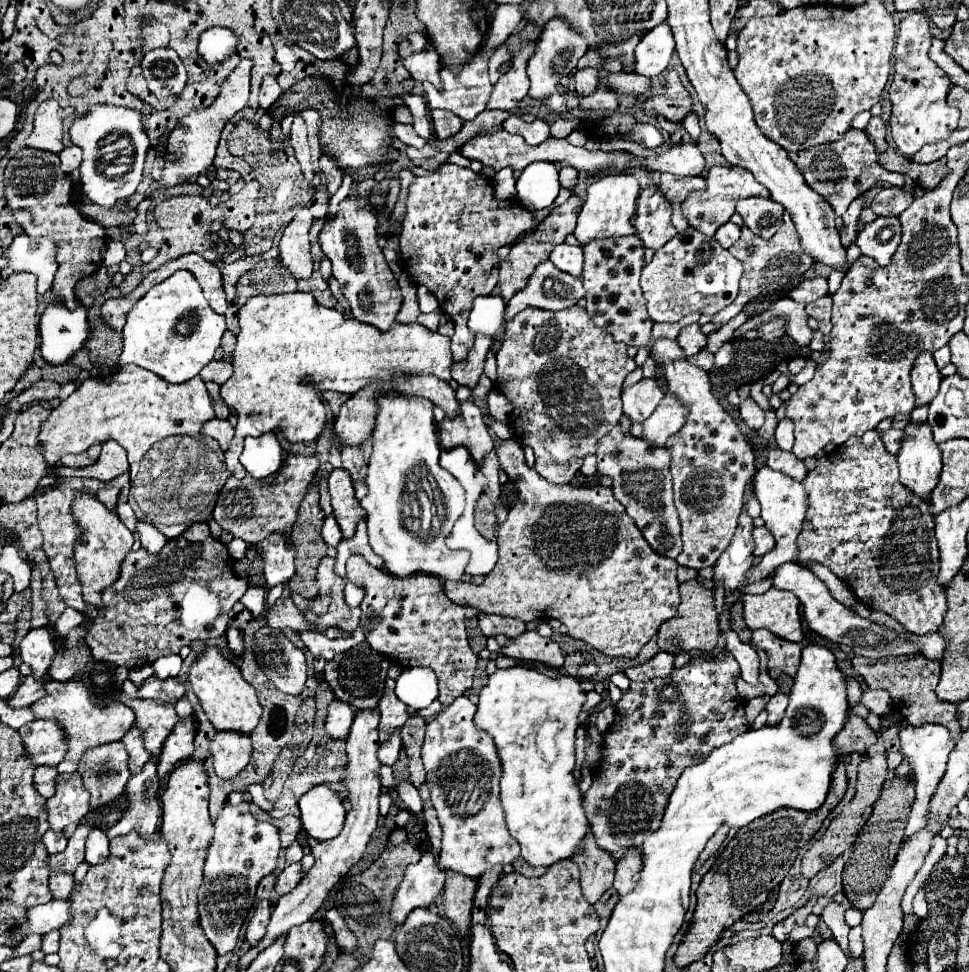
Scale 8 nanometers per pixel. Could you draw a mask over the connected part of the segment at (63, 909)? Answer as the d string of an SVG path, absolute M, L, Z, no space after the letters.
M52 899L50 903L32 907L28 911L28 923L16 927L12 935L30 935L30 933L48 933L54 929L62 929L72 921L70 899Z

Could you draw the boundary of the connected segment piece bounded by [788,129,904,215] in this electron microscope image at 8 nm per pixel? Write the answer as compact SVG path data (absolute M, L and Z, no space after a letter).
M850 129L836 143L826 143L826 145L818 145L818 147L806 149L806 151L790 153L788 157L802 171L806 183L832 205L836 215L844 215L848 205L858 195L866 193L870 187L874 187L880 181L888 181L896 187L904 187L904 177L896 175L896 173L890 173L880 165L878 155L874 151L874 145L868 141L866 133L860 131L860 129Z

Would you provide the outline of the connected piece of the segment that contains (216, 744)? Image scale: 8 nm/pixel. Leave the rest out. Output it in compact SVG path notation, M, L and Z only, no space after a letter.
M218 731L210 743L214 755L214 771L222 779L234 779L250 761L252 741L248 735Z

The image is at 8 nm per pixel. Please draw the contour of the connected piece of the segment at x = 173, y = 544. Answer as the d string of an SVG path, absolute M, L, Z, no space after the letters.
M206 523L192 525L184 535L180 535L174 541L168 541L160 555L150 557L144 549L132 551L122 563L118 581L102 593L104 611L96 615L94 623L88 629L86 643L92 649L92 657L96 661L106 661L118 667L124 665L134 669L138 665L154 663L162 655L180 653L180 649L184 645L190 645L190 641L204 641L210 637L224 635L228 627L230 609L248 589L246 579L238 579L234 575L232 563L234 561L228 555L226 545L210 535Z

